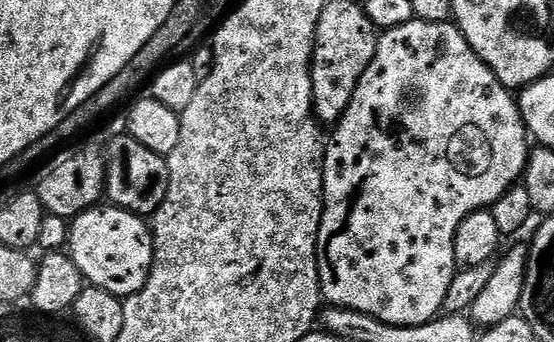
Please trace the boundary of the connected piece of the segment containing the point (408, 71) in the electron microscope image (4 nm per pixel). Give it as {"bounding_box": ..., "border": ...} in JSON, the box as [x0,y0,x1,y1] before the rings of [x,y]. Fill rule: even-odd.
{"bounding_box":[318,18,532,326],"border":[[[415,18],[404,26],[385,29],[379,35],[376,54],[368,70],[364,70],[333,132],[334,137],[331,140],[329,137],[322,158],[322,221],[318,231],[318,277],[323,301],[335,308],[363,312],[392,326],[420,326],[433,320],[445,309],[448,286],[452,286],[456,271],[454,239],[460,222],[470,212],[489,209],[507,189],[513,188],[523,179],[532,144],[528,139],[517,99],[512,95],[511,89],[502,85],[496,74],[472,50],[472,46],[457,26],[450,22]]]}

